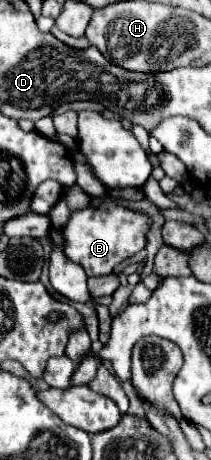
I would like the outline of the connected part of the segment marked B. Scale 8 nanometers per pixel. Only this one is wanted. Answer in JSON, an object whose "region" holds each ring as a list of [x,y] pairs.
{"region":[[[103,202],[99,206],[89,204],[81,210],[73,210],[61,232],[65,240],[65,256],[83,266],[87,276],[105,276],[111,274],[117,264],[125,262],[147,246],[149,230],[151,218],[145,212],[131,210],[115,202]]]}

